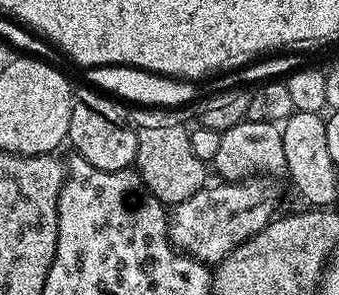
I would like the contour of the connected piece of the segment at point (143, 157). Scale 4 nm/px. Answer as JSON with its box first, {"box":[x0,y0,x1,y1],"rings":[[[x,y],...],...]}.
{"box":[127,106,205,206],"rings":[[[136,106],[127,113],[130,126],[138,138],[135,171],[140,173],[142,182],[154,194],[154,198],[161,200],[165,206],[175,206],[186,202],[200,188],[205,187],[205,161],[194,154],[190,146],[190,131],[183,128],[178,121],[173,120],[173,113],[168,110],[153,110],[151,107]]]}

